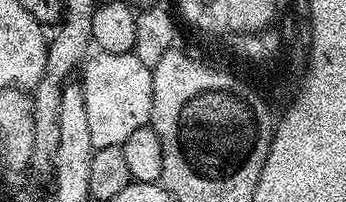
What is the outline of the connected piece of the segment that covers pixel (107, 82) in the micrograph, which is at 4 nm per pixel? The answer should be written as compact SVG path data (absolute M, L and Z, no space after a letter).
M131 51L126 53L96 53L83 64L84 79L82 86L85 95L87 124L90 138L95 148L121 147L134 133L134 129L149 126L152 121L152 102L154 101L154 85L152 84L152 68L142 65L142 61Z

